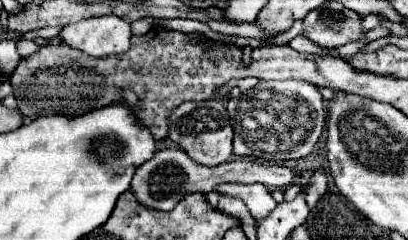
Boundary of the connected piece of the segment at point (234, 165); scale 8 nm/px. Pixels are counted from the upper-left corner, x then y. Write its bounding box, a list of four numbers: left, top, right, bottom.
[130,148,294,210]

